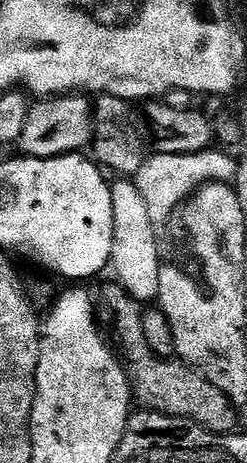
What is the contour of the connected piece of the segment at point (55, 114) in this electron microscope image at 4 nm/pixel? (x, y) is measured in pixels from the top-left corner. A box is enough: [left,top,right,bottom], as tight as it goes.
[17,95,95,159]

